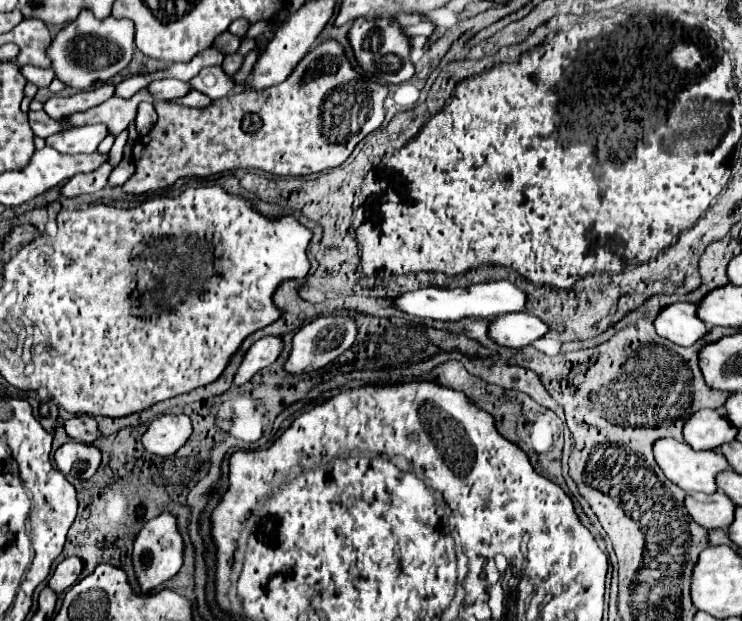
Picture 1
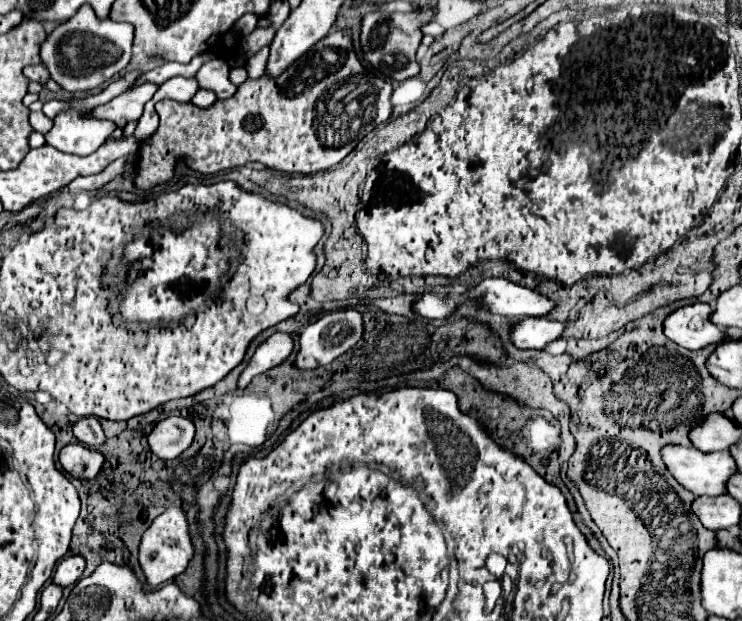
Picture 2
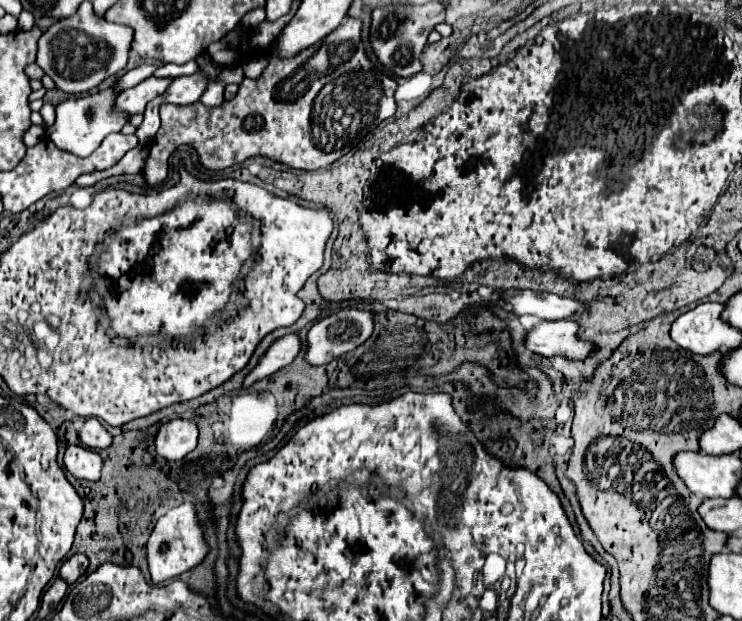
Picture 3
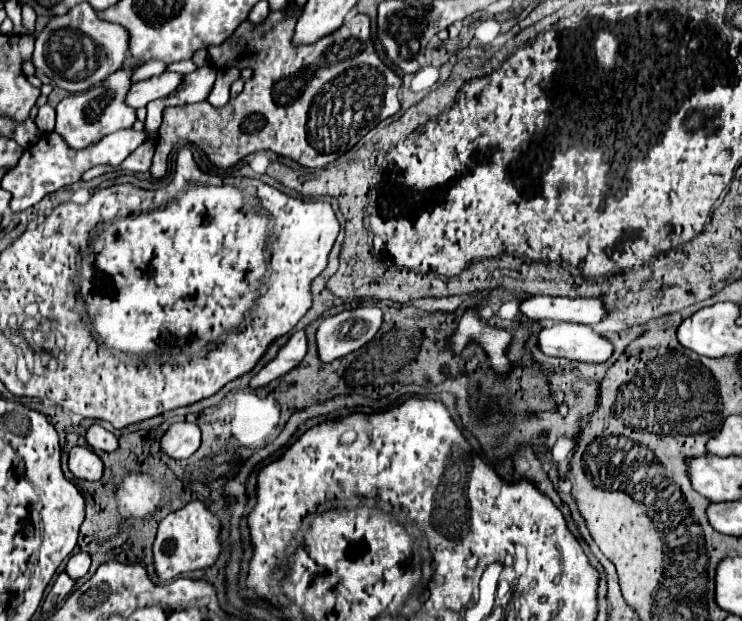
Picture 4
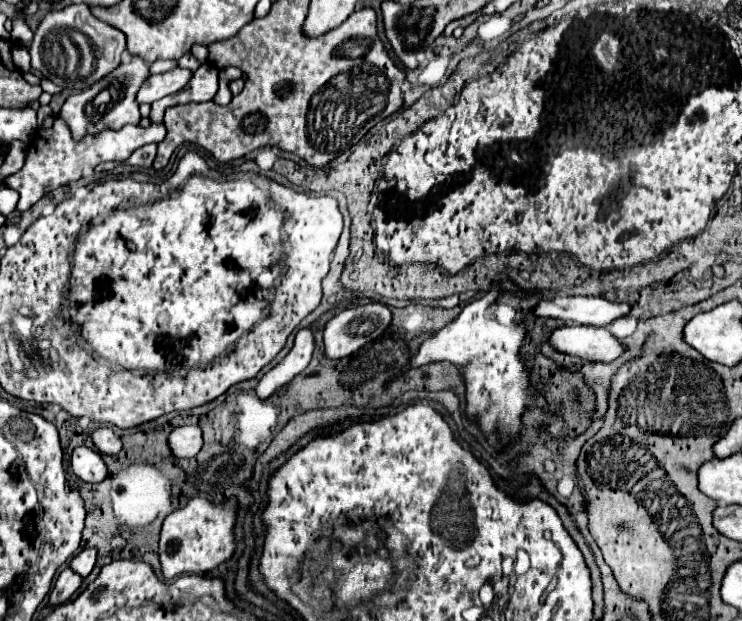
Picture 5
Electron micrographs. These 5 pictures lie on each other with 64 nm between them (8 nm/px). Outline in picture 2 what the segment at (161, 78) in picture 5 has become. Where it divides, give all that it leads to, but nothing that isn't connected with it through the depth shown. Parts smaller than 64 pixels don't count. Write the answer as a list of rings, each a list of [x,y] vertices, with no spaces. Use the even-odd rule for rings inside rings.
[[[142,84],[134,90],[128,90],[120,96],[116,96],[108,104],[96,106],[90,112],[90,116],[96,120],[110,120],[118,128],[124,128],[128,122],[134,122],[142,116],[142,108],[148,100],[152,100],[156,88],[158,88],[156,84]]]

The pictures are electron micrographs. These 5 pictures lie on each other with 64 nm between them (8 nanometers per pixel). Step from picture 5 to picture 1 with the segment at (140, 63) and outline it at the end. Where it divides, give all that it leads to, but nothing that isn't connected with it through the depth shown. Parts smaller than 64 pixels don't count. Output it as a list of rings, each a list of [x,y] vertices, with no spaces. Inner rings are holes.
[[[94,124],[88,128],[74,128],[72,132],[62,132],[60,136],[46,138],[46,146],[56,148],[60,154],[92,154],[98,144],[106,138],[108,130],[104,124]]]

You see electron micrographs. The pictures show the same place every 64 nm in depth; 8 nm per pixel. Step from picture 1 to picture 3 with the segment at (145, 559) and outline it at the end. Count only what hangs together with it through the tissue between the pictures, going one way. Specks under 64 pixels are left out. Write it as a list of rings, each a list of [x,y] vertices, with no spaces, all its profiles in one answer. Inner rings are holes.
[[[186,502],[180,504],[172,510],[168,510],[154,526],[148,544],[146,544],[146,562],[148,562],[148,572],[154,584],[172,580],[174,576],[194,568],[196,564],[202,562],[202,558],[206,556],[208,548],[202,542],[202,532],[198,526],[198,518],[196,518],[196,508],[194,504]]]

